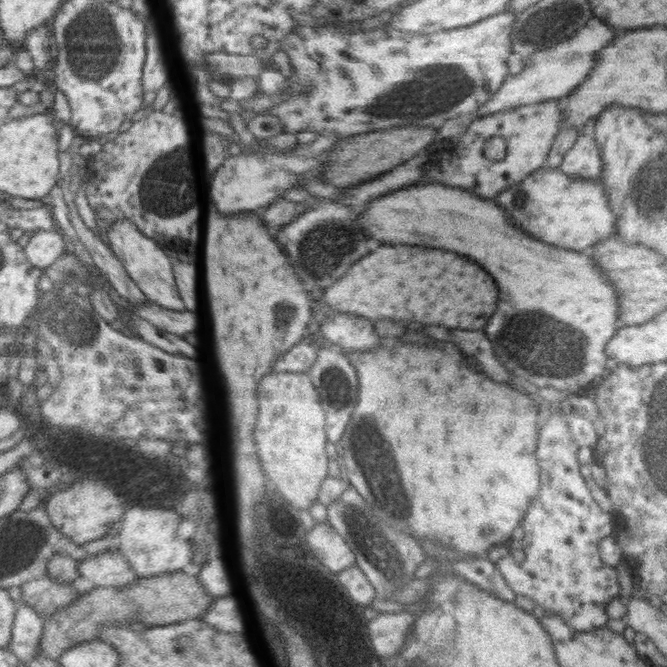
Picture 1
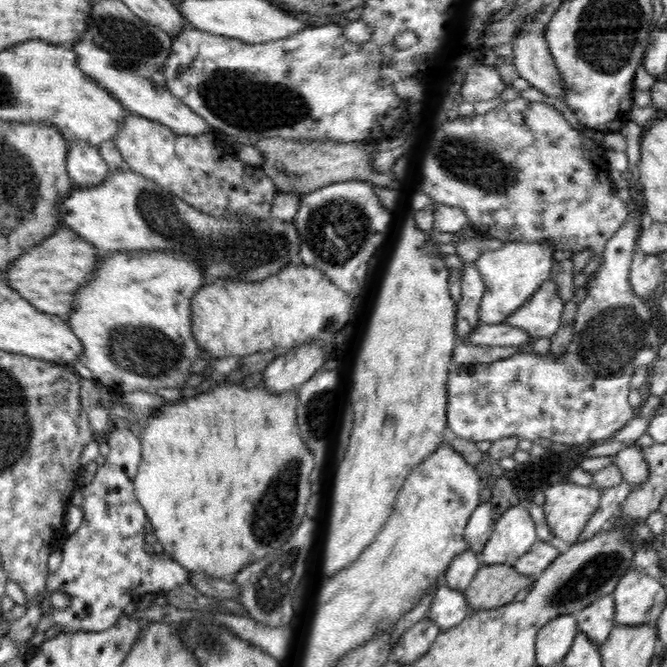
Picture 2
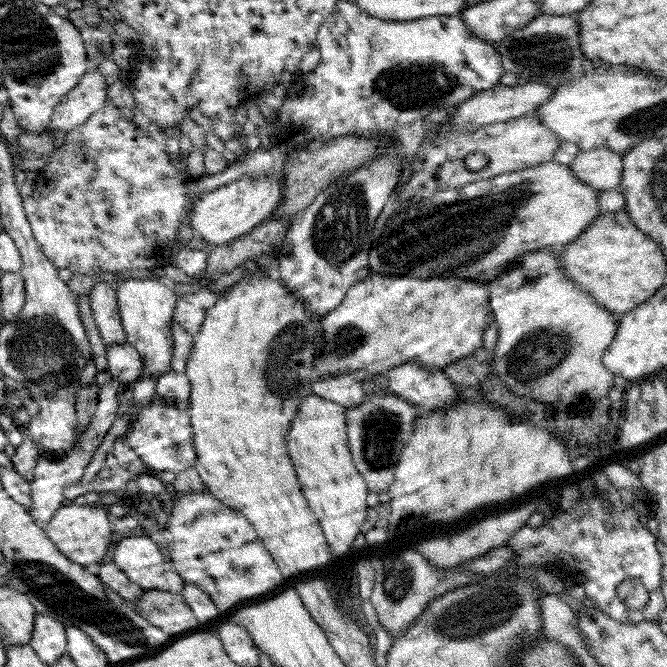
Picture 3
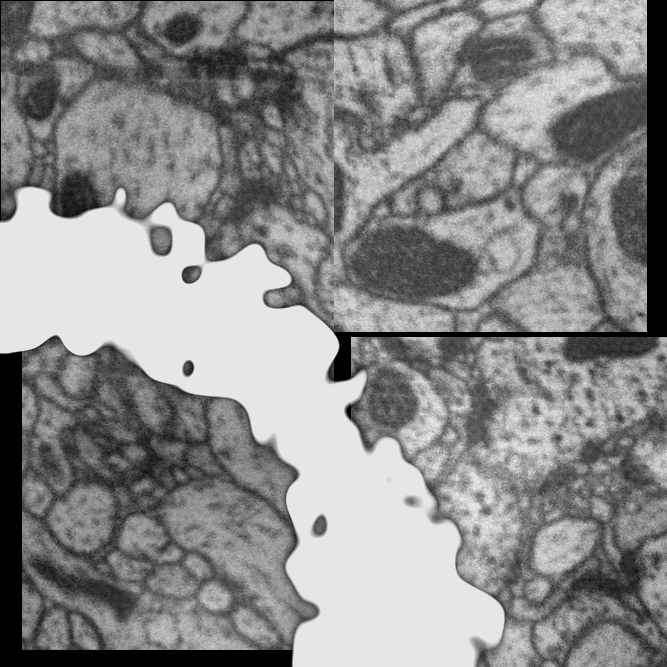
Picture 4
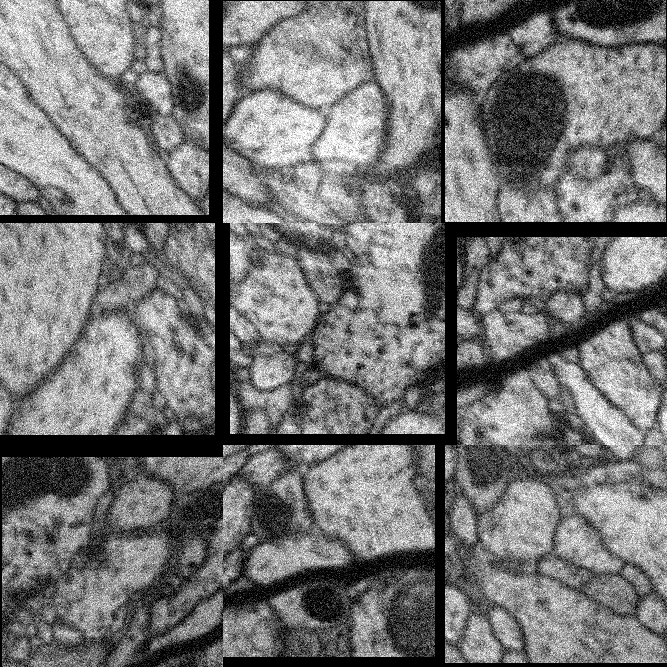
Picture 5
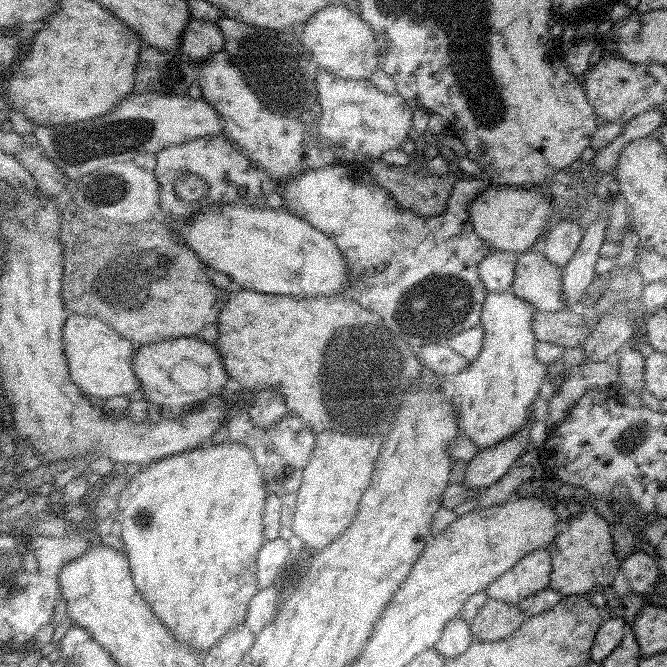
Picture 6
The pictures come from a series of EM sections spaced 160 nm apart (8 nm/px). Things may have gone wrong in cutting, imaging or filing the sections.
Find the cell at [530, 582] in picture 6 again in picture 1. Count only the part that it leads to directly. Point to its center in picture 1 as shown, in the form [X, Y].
[147, 532]

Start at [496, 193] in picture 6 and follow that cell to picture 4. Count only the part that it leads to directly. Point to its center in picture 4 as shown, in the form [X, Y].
[556, 549]

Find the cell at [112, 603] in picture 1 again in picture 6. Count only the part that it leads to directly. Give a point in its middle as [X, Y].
[496, 620]

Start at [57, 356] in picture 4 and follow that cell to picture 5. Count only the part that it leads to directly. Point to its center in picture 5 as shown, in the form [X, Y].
[610, 427]

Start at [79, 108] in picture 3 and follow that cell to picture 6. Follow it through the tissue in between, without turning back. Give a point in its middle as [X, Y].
[644, 173]

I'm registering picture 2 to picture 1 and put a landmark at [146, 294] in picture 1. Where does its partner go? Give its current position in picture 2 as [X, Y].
[527, 296]

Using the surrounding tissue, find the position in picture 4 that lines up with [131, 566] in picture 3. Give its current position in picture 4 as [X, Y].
[134, 539]

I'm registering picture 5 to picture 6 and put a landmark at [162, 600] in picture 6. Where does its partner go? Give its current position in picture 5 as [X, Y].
[60, 359]

